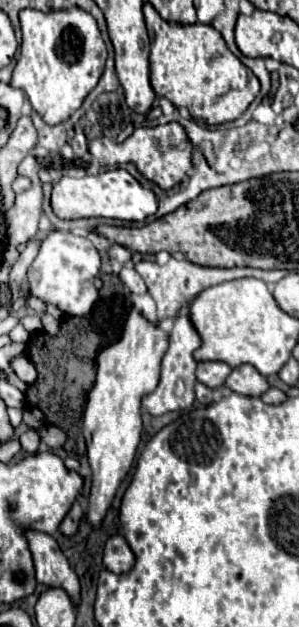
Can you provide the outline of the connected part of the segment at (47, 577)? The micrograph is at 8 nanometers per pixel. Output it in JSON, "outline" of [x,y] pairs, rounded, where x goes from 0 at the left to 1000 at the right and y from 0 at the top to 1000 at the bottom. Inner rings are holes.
{"outline":[[[90,847],[90,860],[110,882],[124,927],[151,936],[217,939],[231,952],[244,952],[244,965],[258,965],[271,946],[264,920],[237,907],[224,888],[204,882],[191,863],[171,853],[130,847]]]}

